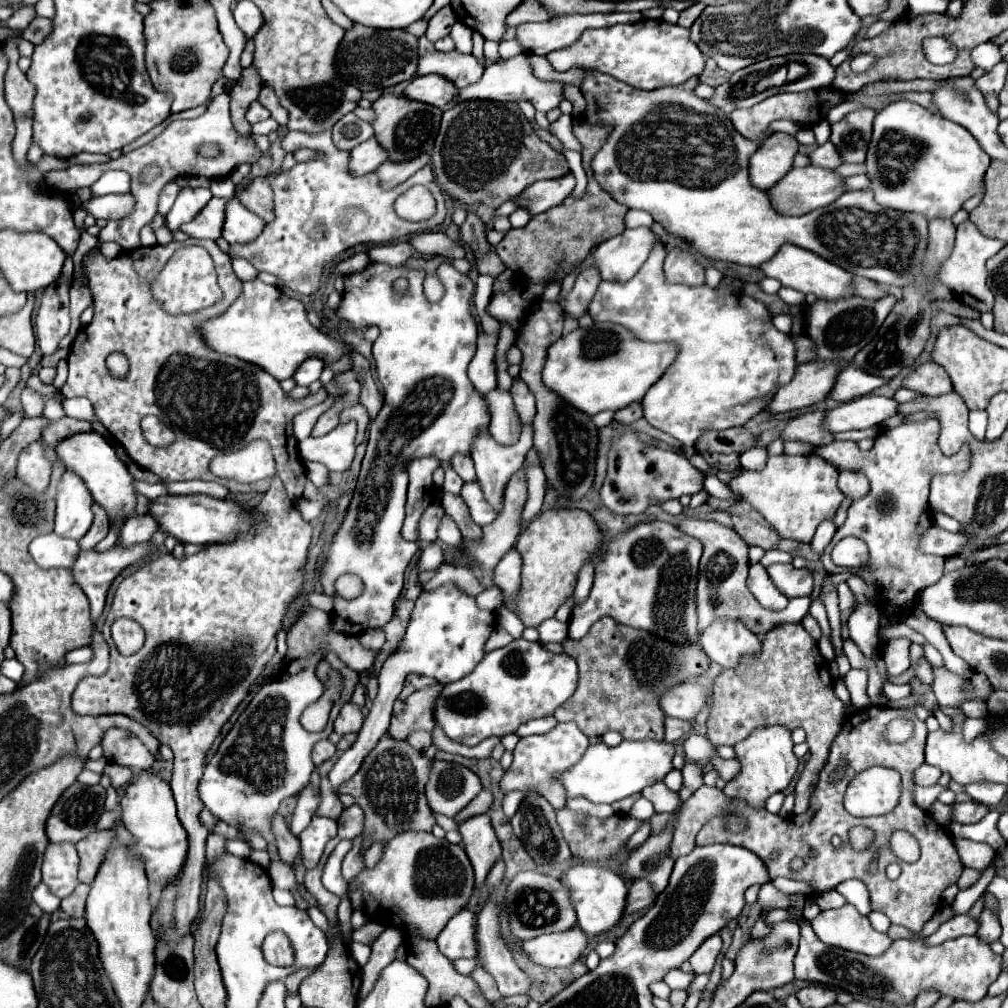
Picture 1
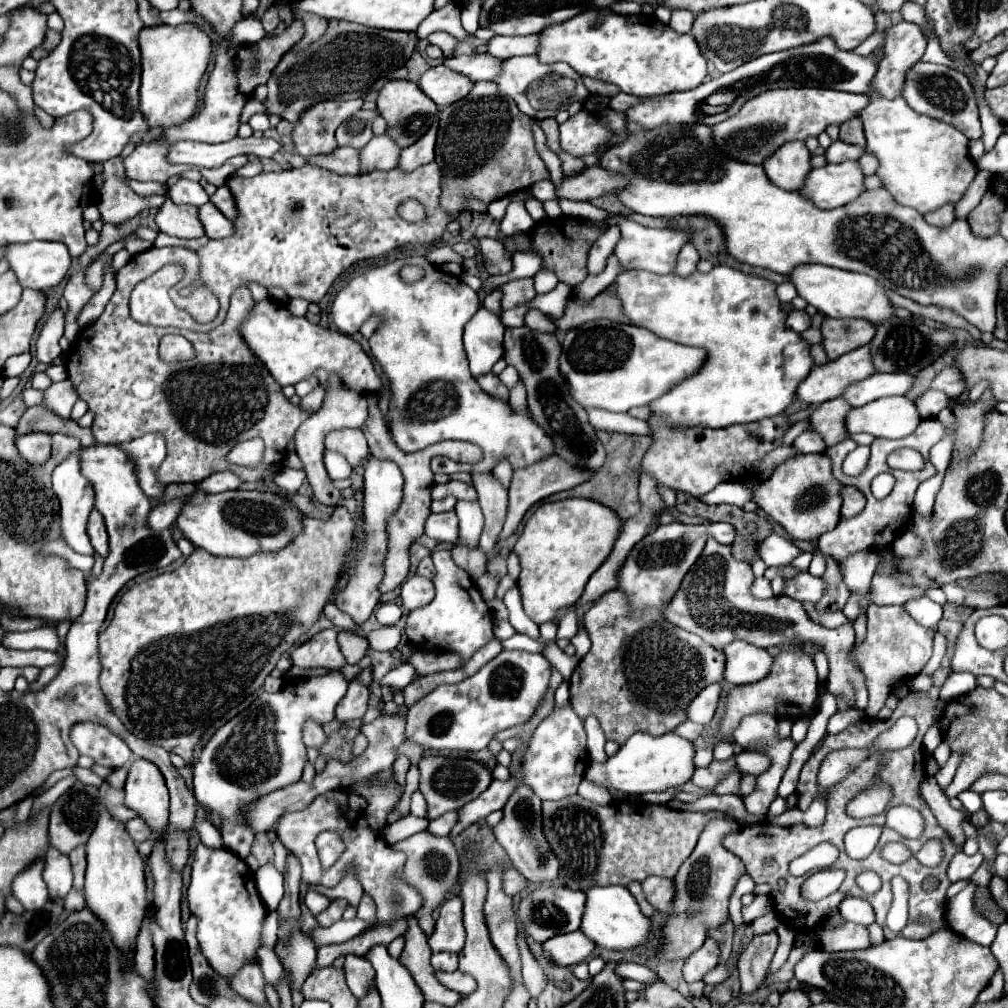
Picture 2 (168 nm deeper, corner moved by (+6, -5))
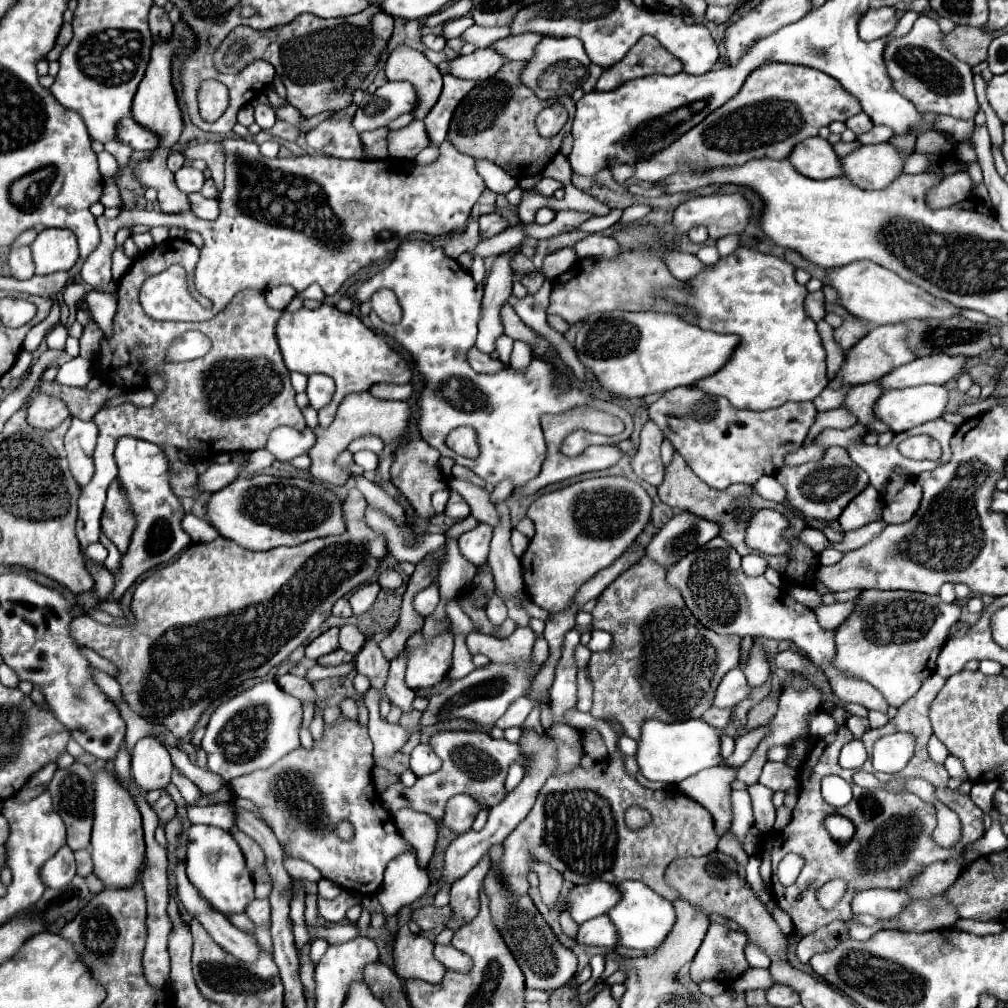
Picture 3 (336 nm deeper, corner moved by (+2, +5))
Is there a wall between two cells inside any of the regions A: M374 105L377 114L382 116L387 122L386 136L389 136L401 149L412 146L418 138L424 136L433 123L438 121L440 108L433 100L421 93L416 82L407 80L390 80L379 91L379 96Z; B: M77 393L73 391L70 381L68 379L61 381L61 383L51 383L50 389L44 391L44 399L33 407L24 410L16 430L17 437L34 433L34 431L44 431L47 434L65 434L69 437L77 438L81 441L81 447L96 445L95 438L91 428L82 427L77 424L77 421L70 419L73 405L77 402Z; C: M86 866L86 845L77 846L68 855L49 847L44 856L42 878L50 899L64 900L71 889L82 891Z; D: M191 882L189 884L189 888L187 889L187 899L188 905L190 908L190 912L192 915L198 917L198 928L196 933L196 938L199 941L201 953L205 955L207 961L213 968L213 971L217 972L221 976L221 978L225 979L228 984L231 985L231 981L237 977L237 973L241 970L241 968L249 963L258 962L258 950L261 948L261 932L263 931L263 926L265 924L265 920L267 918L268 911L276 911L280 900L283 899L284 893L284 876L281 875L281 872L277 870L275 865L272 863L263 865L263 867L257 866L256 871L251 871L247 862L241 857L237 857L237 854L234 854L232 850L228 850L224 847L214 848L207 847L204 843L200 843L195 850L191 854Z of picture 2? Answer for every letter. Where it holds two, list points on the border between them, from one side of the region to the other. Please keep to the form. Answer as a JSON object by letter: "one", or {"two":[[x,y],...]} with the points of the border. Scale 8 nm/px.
{"A":"one","B":{"two":[[37,405],[65,419],[69,419]]},"C":{"two":[[68,855],[73,874],[72,888]]},"D":{"two":[[255,872],[256,889],[268,910]]}}

